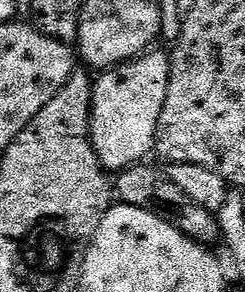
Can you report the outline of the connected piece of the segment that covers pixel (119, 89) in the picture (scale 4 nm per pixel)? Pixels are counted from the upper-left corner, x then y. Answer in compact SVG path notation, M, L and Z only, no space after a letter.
M155 47L131 61L116 65L114 69L100 72L94 78L91 142L104 169L118 175L129 167L146 162L147 156L152 156L157 119L161 119L161 107L165 107L170 74L170 56Z

